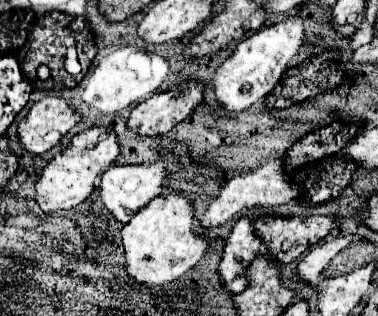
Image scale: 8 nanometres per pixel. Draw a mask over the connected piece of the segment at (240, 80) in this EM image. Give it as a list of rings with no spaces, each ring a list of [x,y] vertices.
[[[287,17],[277,25],[265,27],[255,31],[251,37],[241,41],[231,57],[227,57],[213,75],[213,93],[215,101],[227,111],[237,113],[249,109],[253,103],[263,99],[287,71],[287,61],[297,55],[303,43],[303,19],[301,17]]]

